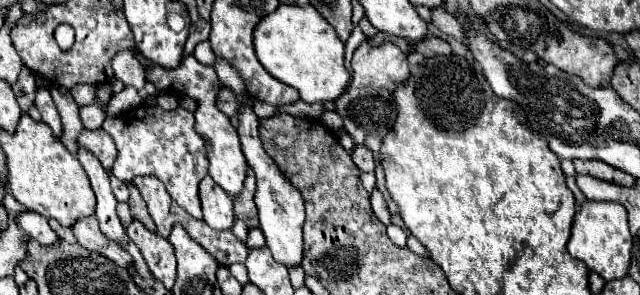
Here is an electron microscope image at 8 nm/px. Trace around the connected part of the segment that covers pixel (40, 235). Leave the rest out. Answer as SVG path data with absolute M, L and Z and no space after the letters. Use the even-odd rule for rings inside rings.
M22 212L16 216L16 222L20 224L20 228L24 228L24 232L28 232L40 244L48 246L48 244L54 244L58 240L58 234L48 226L48 220L40 214Z

